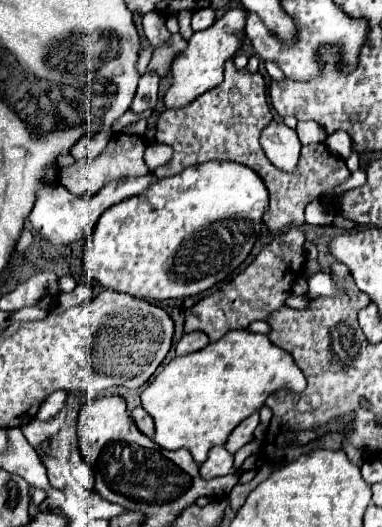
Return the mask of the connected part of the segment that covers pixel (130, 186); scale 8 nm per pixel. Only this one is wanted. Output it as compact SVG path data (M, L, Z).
M152 174L142 176L142 178L126 178L126 180L110 180L110 184L106 184L98 194L88 196L88 198L80 198L70 194L66 188L54 184L52 188L42 188L42 192L38 192L38 200L34 202L34 208L28 216L28 220L32 222L32 226L42 234L42 238L50 240L54 246L66 246L72 242L82 240L84 236L90 234L90 230L94 230L98 218L102 216L102 212L110 206L114 206L116 202L136 196L140 194L148 184L152 182Z

